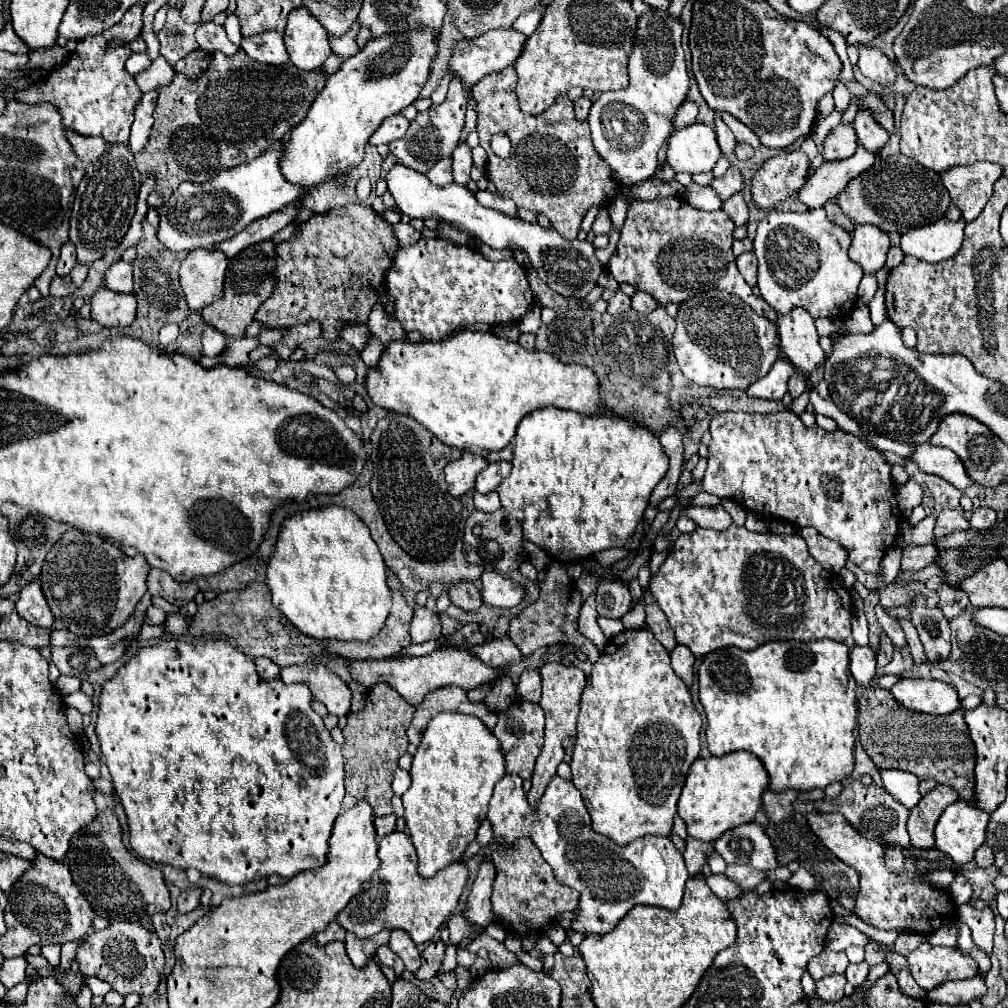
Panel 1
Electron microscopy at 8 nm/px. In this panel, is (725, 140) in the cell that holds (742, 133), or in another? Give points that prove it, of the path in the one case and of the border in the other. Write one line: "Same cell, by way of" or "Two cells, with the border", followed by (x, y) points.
Two cells, with the border (721, 114), (722, 121), (724, 121), (724, 123), (732, 130), (733, 136), (736, 138), (736, 141), (738, 141), (738, 143)

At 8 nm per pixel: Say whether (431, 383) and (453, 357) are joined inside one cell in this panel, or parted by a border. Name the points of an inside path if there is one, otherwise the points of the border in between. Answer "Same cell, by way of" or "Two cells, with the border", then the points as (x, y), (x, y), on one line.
Same cell, by way of (439, 366)

